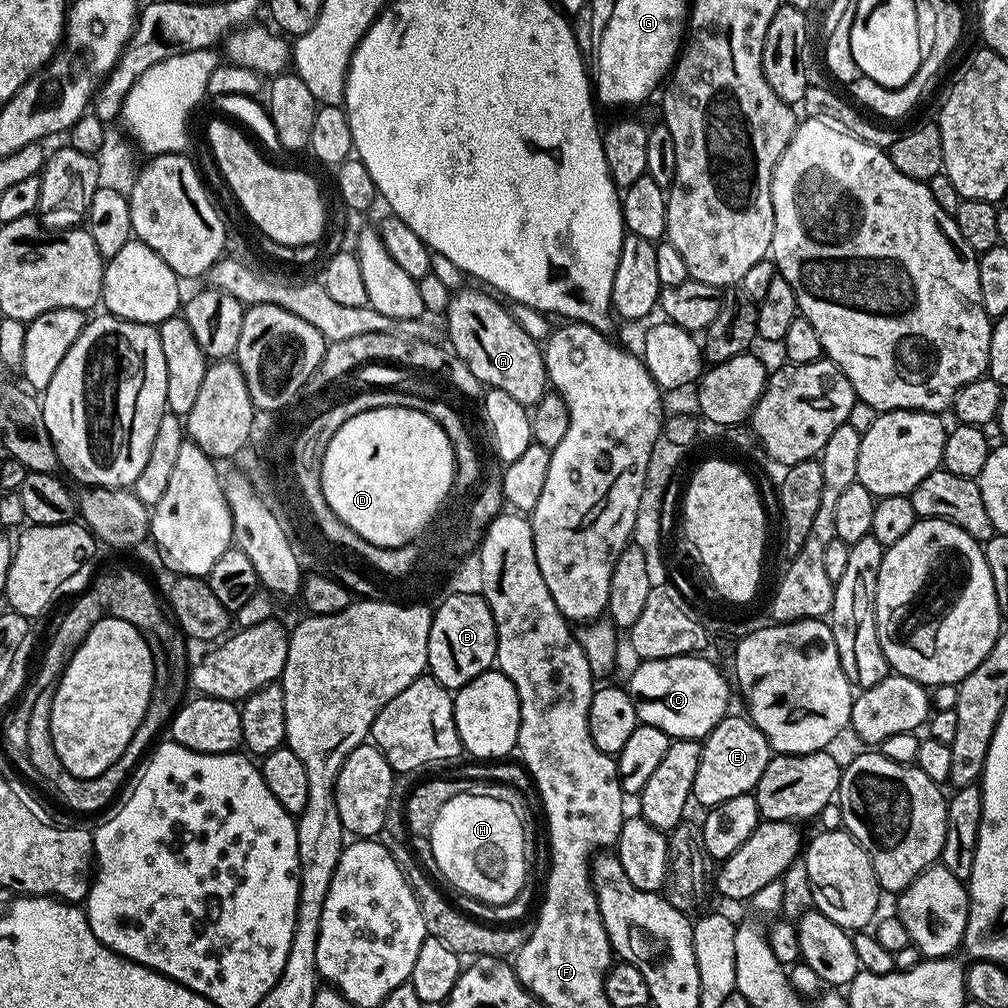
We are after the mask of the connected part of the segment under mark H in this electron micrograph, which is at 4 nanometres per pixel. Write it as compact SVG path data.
M462 794L458 798L450 798L450 802L438 810L438 818L434 818L430 837L432 860L437 870L458 891L484 904L510 903L523 890L524 879L528 876L528 860L524 857L524 824L520 816L517 809L506 806L506 802L498 802L498 798L478 794Z

